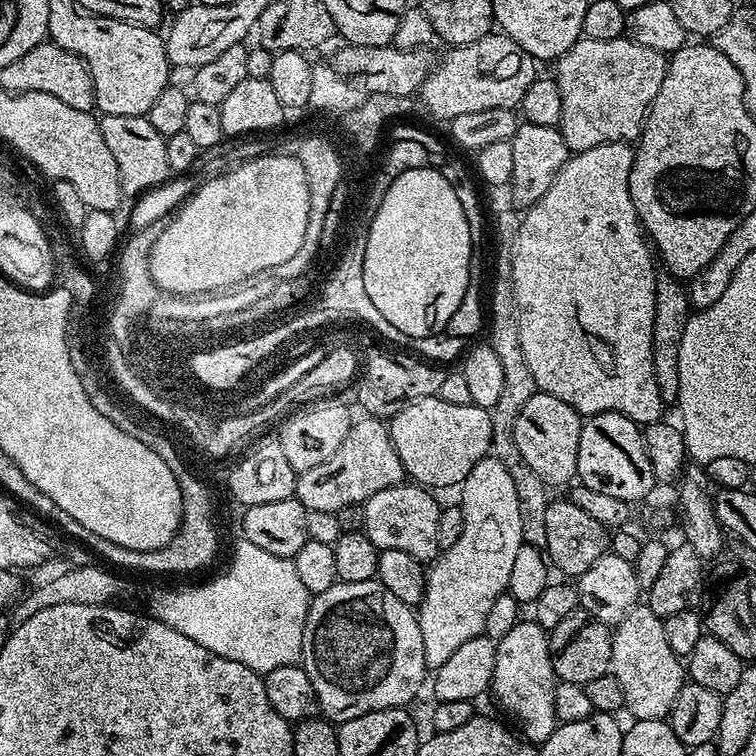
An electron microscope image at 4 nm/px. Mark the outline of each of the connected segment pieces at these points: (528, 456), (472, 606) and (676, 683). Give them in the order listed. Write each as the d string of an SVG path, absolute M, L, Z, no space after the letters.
M539 390L528 399L526 406L522 406L522 410L518 410L518 418L514 418L514 442L518 446L518 454L522 454L526 466L530 466L530 470L534 470L534 474L538 474L538 478L542 478L545 485L564 484L563 486L568 486L577 479L576 467L578 466L581 423L580 413L575 412L566 402L562 402L562 398Z
M491 454L479 460L459 485L459 492L458 507L464 515L462 535L454 546L443 549L427 569L424 597L418 605L422 646L432 670L440 668L458 646L470 642L470 638L484 635L486 614L490 606L494 606L494 598L508 591L510 569L518 550L524 545L518 490L514 488L510 470L502 461Z
M637 603L614 625L612 633L612 671L611 675L618 678L624 695L624 708L636 720L662 720L671 713L674 698L678 698L678 690L686 682L686 664L681 657L674 654L670 648L670 641L666 638L664 621L654 610L650 610L647 603Z

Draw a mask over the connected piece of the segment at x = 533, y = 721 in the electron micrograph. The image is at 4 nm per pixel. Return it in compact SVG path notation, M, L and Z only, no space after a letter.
M521 619L514 630L506 634L506 638L496 641L496 665L491 691L496 692L501 706L512 712L513 718L520 723L519 731L523 739L530 744L544 744L546 738L550 738L550 734L554 734L558 727L555 714L557 683L548 649L548 632L535 619Z

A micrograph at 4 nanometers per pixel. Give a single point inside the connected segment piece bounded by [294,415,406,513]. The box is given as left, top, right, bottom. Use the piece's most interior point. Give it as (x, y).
(365, 461)

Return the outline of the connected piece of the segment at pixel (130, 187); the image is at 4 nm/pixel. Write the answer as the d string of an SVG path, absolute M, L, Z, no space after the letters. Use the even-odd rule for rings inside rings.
M101 115L99 122L102 138L106 138L106 146L110 149L110 154L114 154L114 162L118 162L120 188L125 197L136 198L169 179L171 172L166 155L166 138L158 134L154 126L150 126L147 116Z

